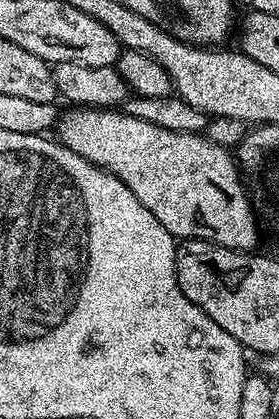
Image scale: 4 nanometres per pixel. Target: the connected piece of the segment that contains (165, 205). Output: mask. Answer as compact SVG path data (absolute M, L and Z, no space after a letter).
M87 107L69 108L69 113L59 118L54 126L55 136L61 145L70 151L82 155L91 165L105 169L120 178L130 191L170 231L177 239L209 241L227 249L241 251L255 250L260 241L260 229L256 226L257 214L250 200L249 190L242 180L236 158L229 150L215 145L207 136L200 133L183 133L170 131L166 127L156 127L154 123L146 123L146 119L138 119L119 108L89 109Z

